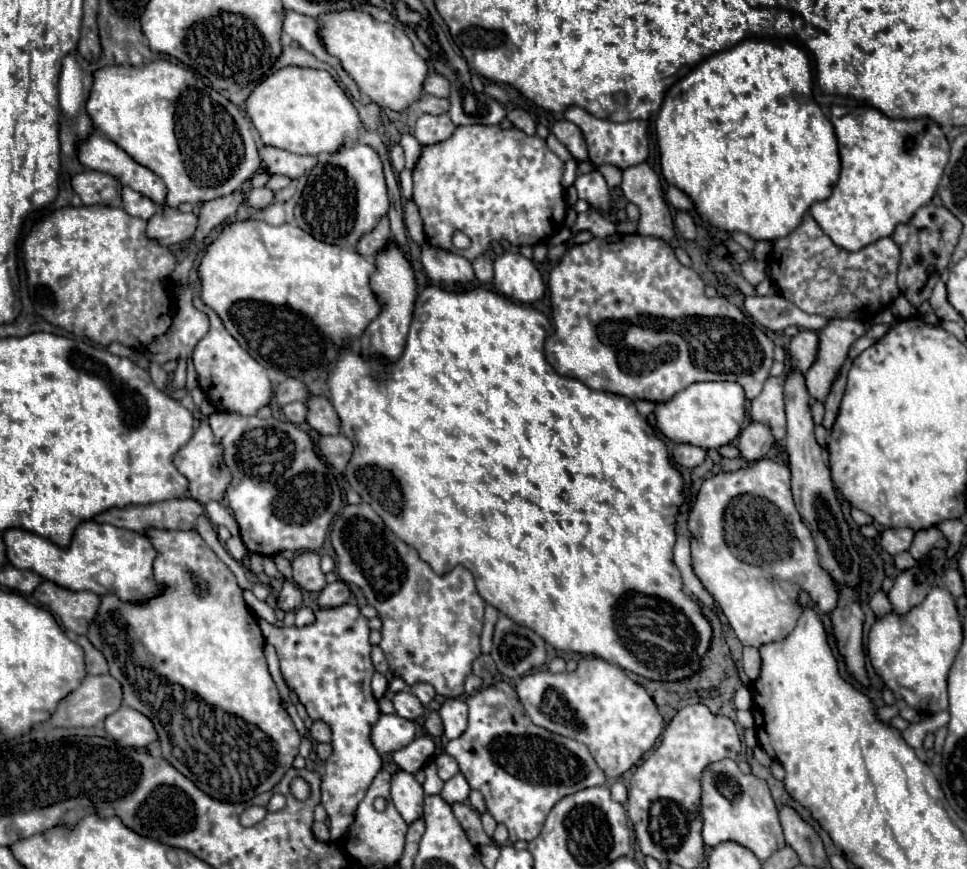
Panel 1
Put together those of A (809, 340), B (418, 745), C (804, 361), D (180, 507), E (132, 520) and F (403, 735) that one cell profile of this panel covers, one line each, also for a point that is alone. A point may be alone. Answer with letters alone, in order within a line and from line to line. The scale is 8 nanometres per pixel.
A C
B
D E
F

